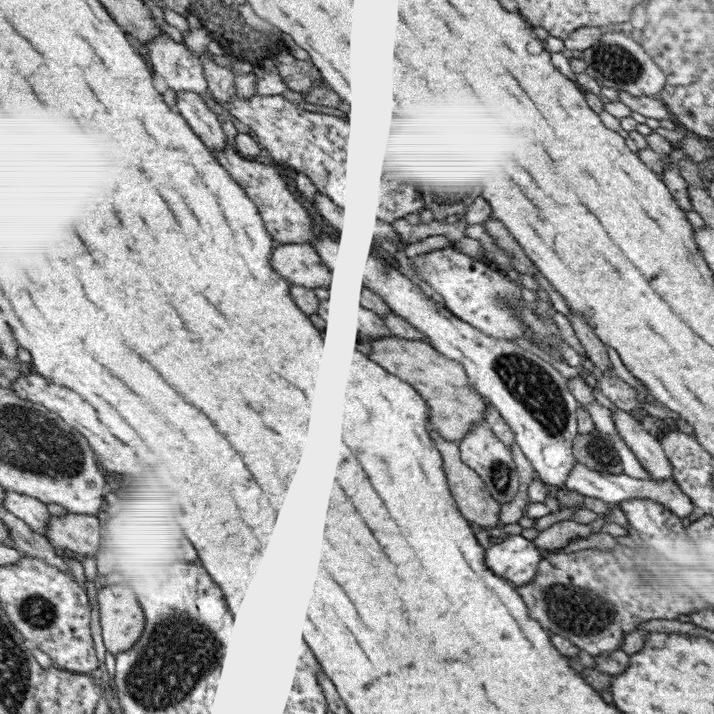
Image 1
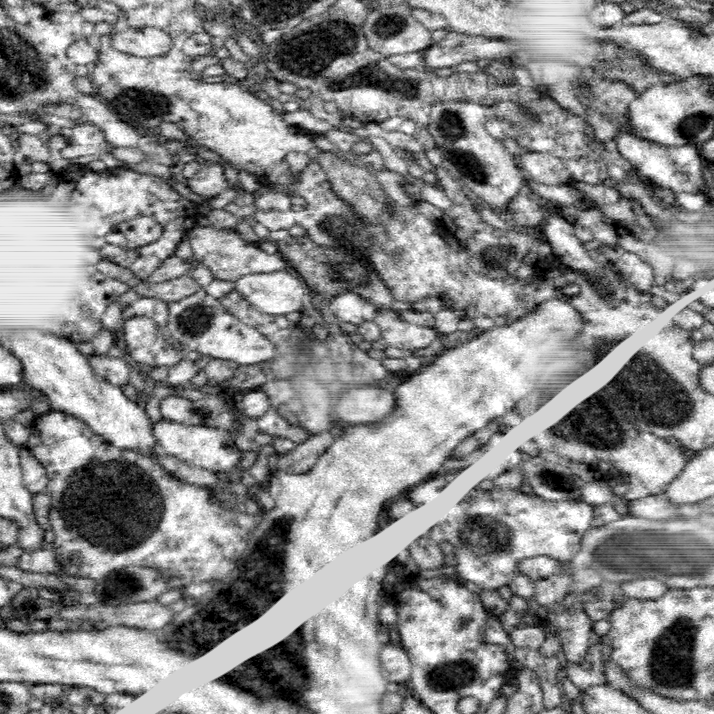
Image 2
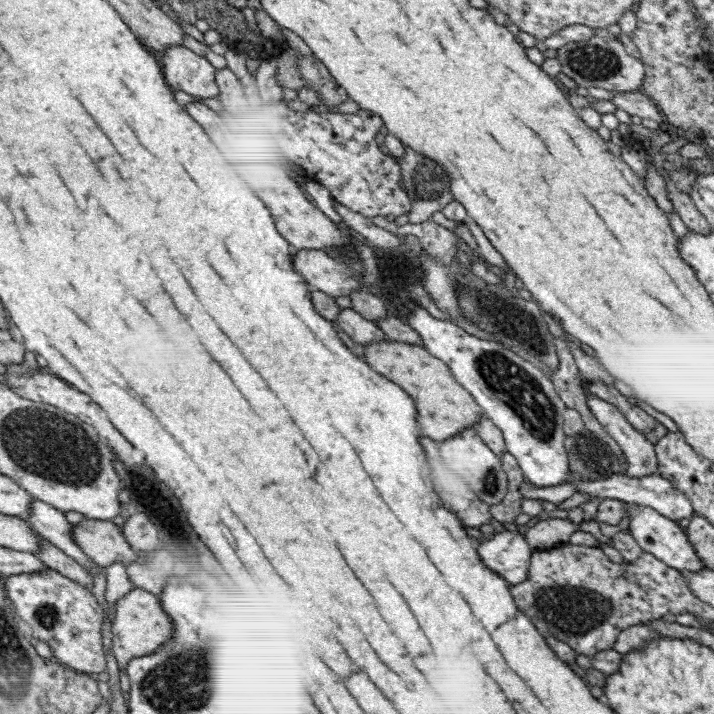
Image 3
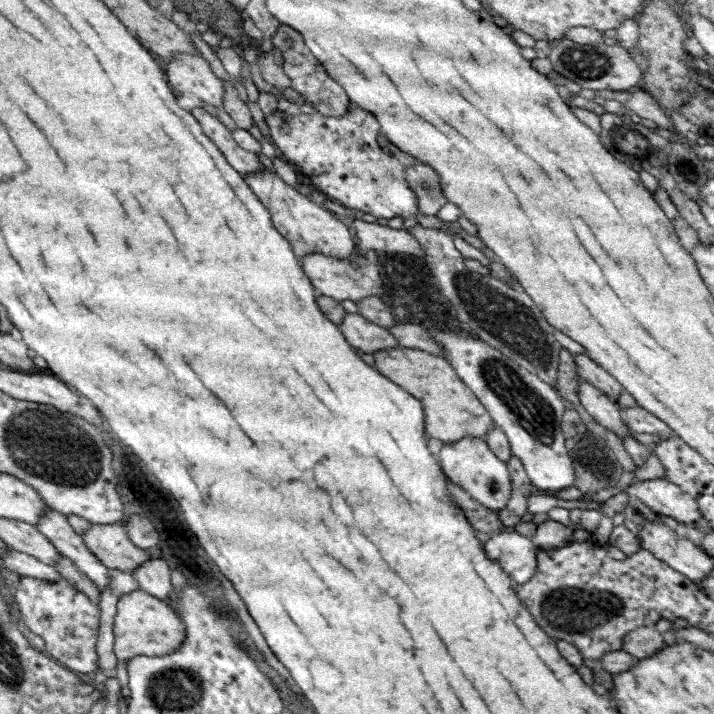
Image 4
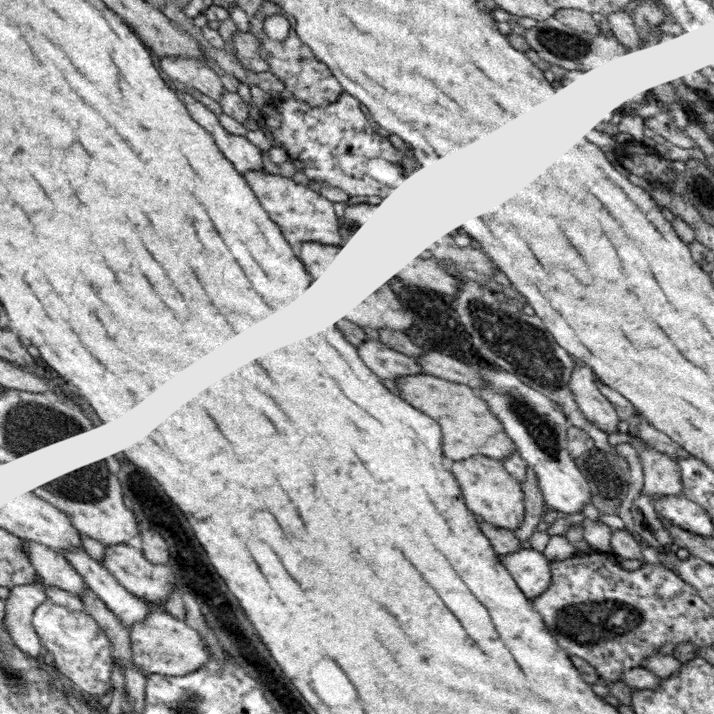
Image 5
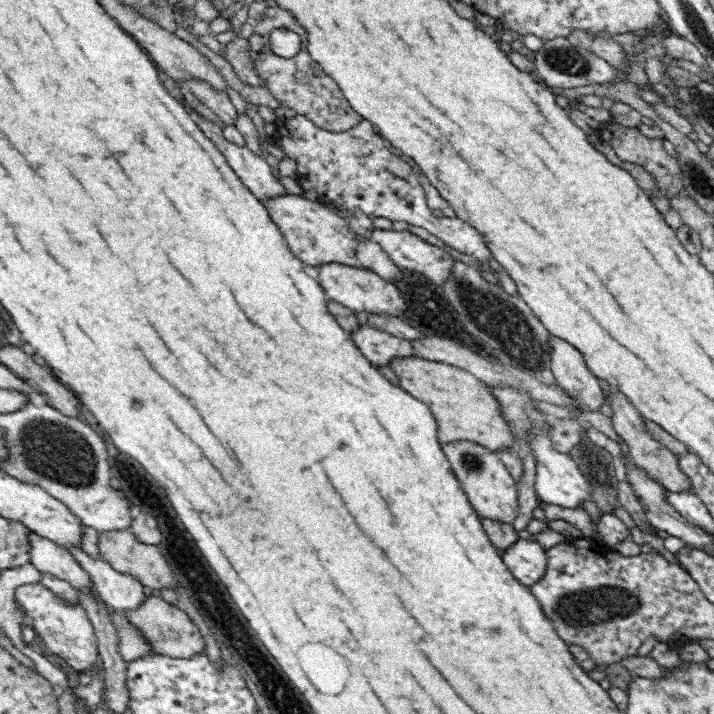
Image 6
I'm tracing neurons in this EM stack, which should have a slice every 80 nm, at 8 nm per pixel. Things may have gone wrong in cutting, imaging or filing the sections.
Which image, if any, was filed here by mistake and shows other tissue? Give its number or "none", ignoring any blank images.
2

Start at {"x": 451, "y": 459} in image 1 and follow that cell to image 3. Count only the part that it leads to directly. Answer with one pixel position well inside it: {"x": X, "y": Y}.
{"x": 455, "y": 495}

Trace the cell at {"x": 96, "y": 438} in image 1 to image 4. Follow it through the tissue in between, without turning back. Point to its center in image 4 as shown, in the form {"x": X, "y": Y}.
{"x": 44, "y": 389}

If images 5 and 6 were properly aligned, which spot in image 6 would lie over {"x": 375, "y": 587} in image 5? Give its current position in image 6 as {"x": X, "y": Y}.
{"x": 366, "y": 574}

